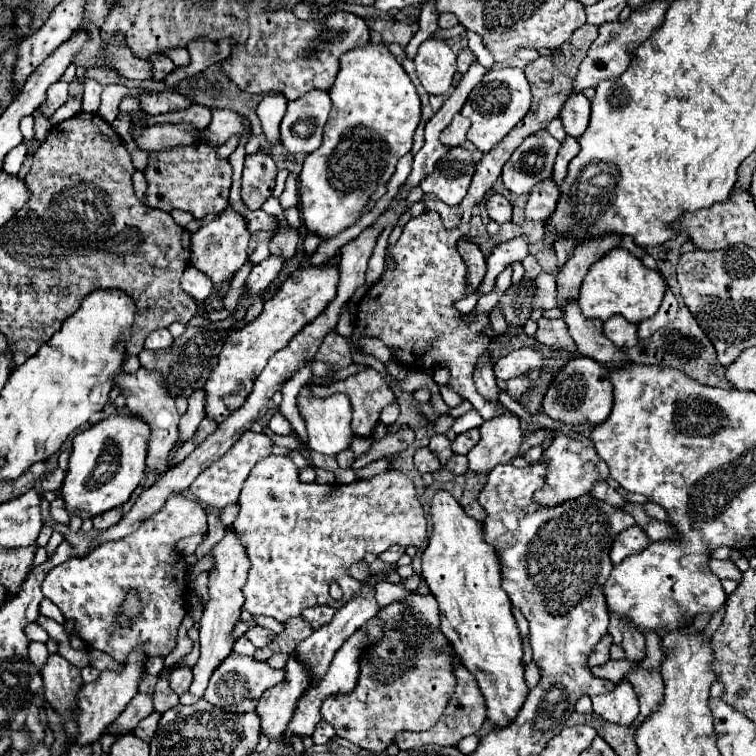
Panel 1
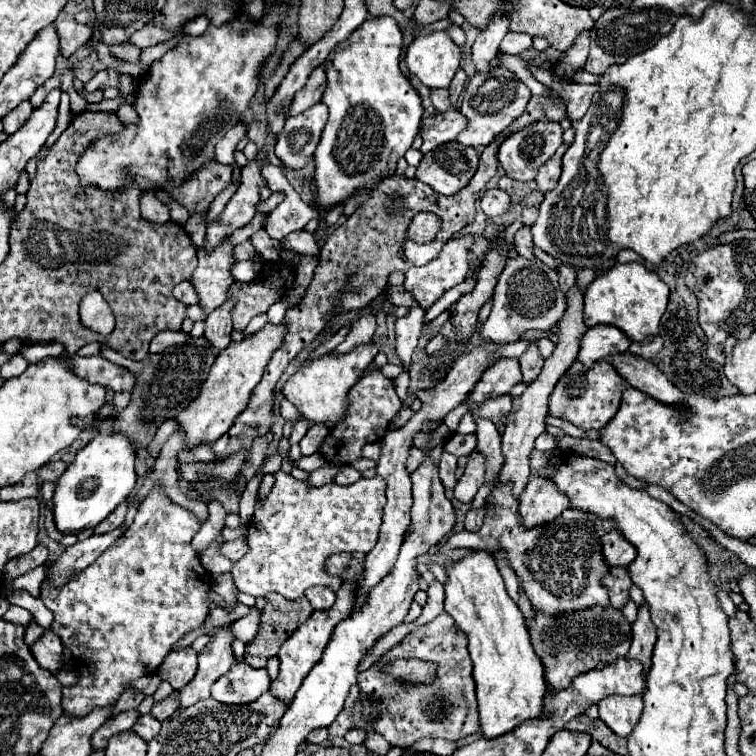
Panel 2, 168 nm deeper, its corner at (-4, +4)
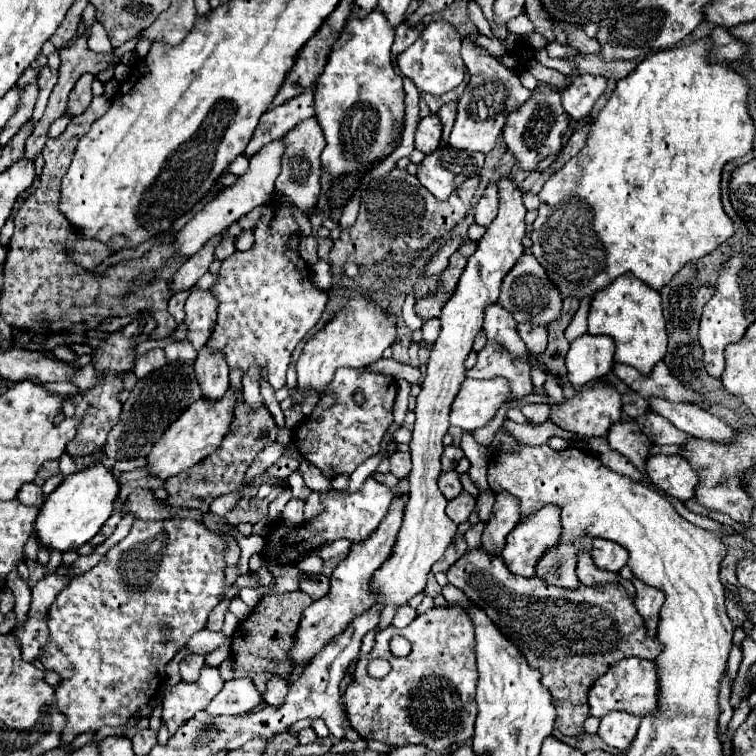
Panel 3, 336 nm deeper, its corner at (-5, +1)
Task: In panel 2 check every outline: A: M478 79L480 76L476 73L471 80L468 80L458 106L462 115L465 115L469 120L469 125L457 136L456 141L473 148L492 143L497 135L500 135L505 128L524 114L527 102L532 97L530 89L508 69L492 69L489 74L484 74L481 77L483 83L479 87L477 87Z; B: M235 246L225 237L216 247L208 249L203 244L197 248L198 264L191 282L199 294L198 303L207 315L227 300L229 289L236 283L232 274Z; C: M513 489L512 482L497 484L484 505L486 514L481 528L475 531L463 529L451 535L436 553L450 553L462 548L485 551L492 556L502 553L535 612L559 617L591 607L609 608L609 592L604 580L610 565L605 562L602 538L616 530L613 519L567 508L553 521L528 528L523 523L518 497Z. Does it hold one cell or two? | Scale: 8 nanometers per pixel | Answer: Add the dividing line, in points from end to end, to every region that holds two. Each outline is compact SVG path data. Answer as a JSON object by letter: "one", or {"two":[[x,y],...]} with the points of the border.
{"A":"one","B":"one","C":"one"}

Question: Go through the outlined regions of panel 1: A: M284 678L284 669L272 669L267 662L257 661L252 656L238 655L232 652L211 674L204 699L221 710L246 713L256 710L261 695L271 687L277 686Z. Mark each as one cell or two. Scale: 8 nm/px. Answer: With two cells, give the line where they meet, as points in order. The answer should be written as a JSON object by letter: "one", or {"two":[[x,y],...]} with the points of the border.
{"A":"one"}

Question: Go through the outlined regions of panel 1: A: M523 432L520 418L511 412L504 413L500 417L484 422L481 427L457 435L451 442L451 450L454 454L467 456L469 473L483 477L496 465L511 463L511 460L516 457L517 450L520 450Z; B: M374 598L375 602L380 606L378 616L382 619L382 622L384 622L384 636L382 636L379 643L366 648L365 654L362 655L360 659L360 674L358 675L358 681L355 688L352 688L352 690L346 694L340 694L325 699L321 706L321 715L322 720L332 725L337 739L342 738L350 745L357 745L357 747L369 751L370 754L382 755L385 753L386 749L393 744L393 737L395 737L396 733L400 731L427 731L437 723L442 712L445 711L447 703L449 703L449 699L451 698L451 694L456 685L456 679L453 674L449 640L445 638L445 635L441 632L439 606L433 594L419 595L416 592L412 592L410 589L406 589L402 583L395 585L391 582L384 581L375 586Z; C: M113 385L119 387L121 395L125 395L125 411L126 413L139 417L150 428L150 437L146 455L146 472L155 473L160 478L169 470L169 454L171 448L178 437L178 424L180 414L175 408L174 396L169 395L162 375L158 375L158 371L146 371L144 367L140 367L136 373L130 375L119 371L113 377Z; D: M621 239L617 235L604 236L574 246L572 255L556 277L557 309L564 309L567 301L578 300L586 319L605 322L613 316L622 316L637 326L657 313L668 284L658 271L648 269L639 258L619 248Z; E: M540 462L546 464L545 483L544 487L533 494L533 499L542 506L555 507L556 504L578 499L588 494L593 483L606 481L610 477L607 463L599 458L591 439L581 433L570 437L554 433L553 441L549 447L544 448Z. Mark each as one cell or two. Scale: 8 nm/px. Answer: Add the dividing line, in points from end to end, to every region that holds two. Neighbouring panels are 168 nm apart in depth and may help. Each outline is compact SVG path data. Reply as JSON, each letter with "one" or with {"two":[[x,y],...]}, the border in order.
{"A":{"two":[[478,428],[479,440],[466,455]]},"B":{"two":[[412,592],[403,602],[392,602],[380,608]]},"C":"one","D":{"two":[[618,247],[610,248],[590,266],[580,285],[578,299]]},"E":"one"}

